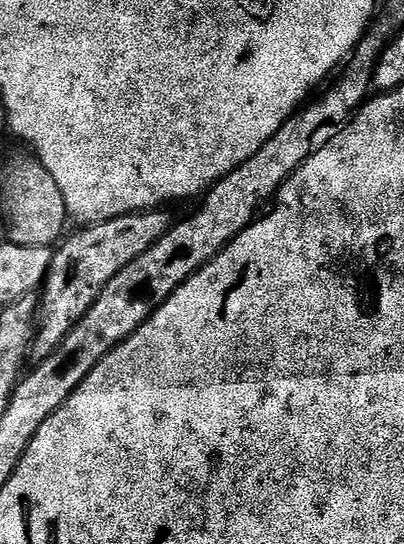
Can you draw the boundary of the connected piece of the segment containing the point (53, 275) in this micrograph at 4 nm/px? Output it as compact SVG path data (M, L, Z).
M168 210L131 212L128 216L81 227L81 232L74 233L72 237L69 235L53 251L52 265L42 285L44 300L42 296L38 304L39 328L30 351L33 361L45 360L64 341L66 334L74 330L86 310L94 306L106 282L110 282L110 278L114 278L114 274L118 274L126 266L130 266L134 258L146 254L150 246L157 244L172 229L174 216L164 211Z

